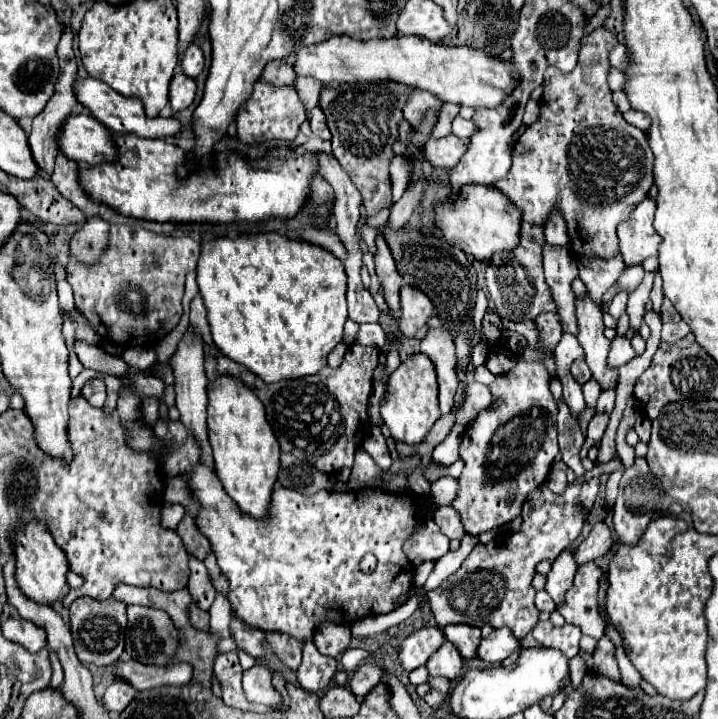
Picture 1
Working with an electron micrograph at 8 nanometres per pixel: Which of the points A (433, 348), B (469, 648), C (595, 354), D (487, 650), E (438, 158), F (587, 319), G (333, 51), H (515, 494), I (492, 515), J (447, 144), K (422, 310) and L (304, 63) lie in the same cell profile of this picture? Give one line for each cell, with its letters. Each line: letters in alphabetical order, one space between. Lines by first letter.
A
B
C F
D
E J
G L
H I
K

